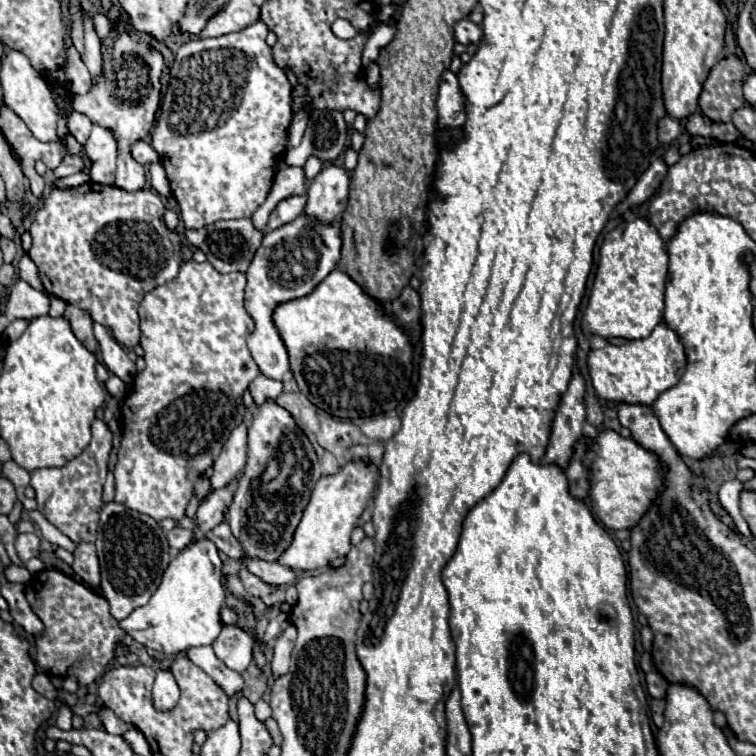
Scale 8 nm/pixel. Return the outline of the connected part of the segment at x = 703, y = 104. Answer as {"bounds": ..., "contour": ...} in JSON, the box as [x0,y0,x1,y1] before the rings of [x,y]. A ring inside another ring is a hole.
{"bounds":[700,56,746,122],"contour":[[[738,56],[722,58],[710,72],[700,94],[700,110],[714,122],[730,122],[736,108],[744,106],[742,78],[746,66]]]}

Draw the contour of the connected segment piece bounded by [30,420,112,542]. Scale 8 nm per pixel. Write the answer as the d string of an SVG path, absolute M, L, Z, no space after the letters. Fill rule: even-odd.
M94 420L92 424L92 440L88 448L68 462L64 468L42 468L32 472L30 486L36 490L38 510L46 516L50 524L54 524L62 534L66 534L74 542L92 542L88 526L98 520L102 508L102 486L108 472L108 456L112 450L112 434L102 420Z

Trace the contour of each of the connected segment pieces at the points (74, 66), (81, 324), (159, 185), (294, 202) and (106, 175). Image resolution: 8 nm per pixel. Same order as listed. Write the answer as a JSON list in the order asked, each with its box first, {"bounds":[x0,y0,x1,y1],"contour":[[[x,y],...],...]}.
[{"bounds":[62,46,92,94],"contour":[[[74,46],[66,48],[66,58],[64,58],[62,70],[66,72],[68,86],[74,94],[86,94],[88,92],[88,86],[92,84],[92,78],[90,78],[90,72],[80,58],[80,52]]]},{"bounds":[64,306,98,352],"contour":[[[66,306],[66,310],[64,310],[64,318],[70,322],[70,328],[72,328],[72,332],[74,332],[74,336],[90,350],[90,352],[98,352],[98,342],[96,342],[96,338],[94,338],[94,334],[92,334],[92,318],[86,314],[86,312],[82,312],[80,308],[76,308],[76,306]]]},{"bounds":[150,162,171,198],"contour":[[[160,162],[150,164],[150,184],[152,184],[152,188],[154,188],[158,194],[162,194],[162,196],[166,196],[166,198],[171,195],[170,184],[168,184],[166,172],[164,172],[164,168],[162,168]]]},{"bounds":[268,196,306,230],"contour":[[[290,196],[290,198],[282,200],[282,202],[274,208],[274,212],[270,214],[268,228],[270,228],[270,230],[276,230],[276,228],[280,228],[282,224],[292,222],[294,218],[298,218],[298,214],[304,212],[304,206],[306,206],[306,196]]]},{"bounds":[84,126,116,186],"contour":[[[94,126],[88,142],[84,144],[84,152],[90,160],[92,182],[112,186],[116,172],[116,142],[110,130],[102,126]]]}]

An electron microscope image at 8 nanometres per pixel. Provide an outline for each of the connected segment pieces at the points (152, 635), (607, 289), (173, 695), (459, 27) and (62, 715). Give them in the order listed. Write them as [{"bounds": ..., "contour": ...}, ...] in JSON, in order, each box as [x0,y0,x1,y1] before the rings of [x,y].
[{"bounds":[118,540,224,656],"contour":[[[202,540],[180,550],[180,554],[166,568],[162,584],[150,602],[132,610],[132,614],[118,624],[126,634],[130,634],[136,642],[142,642],[146,648],[174,656],[186,652],[192,646],[212,644],[218,638],[224,626],[220,618],[222,606],[222,562],[218,558],[216,544],[212,540]]]},{"bounds":[582,218,668,340],"contour":[[[642,218],[620,222],[604,236],[594,286],[582,314],[582,330],[604,340],[616,336],[630,340],[646,338],[662,322],[666,278],[668,254],[654,226]]]},{"bounds":[152,670,180,712],"contour":[[[158,670],[154,688],[152,688],[152,704],[160,712],[174,710],[180,700],[180,688],[174,680],[174,676],[168,670]]]},{"bounds":[454,18,482,46],"contour":[[[466,18],[466,20],[458,20],[458,22],[454,24],[454,38],[456,38],[460,44],[464,44],[464,46],[468,46],[468,44],[478,44],[480,38],[482,38],[482,28],[480,28],[478,24],[470,22],[468,18]]]},{"bounds":[56,704,72,730],"contour":[[[62,704],[58,708],[58,716],[56,716],[56,726],[62,730],[70,730],[72,728],[72,712],[66,704]]]}]

